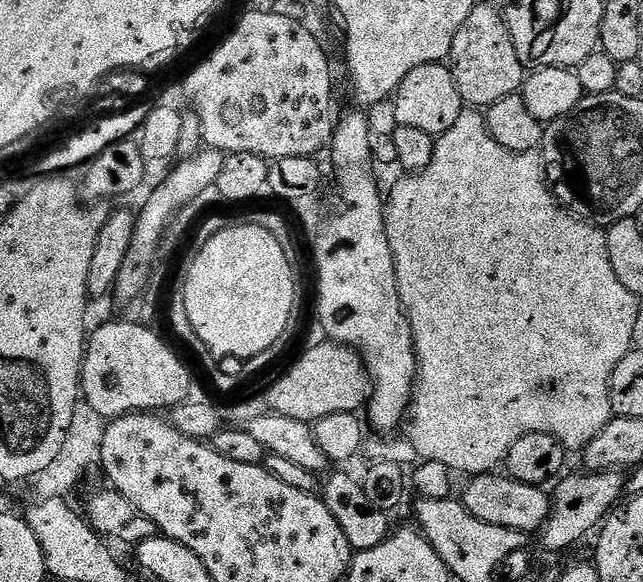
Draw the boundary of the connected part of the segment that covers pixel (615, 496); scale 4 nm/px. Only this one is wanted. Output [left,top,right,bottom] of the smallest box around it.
[538,471,626,552]

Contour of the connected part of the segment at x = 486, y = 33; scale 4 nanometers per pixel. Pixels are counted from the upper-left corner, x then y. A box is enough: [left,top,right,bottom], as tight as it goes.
[450,3,526,110]

